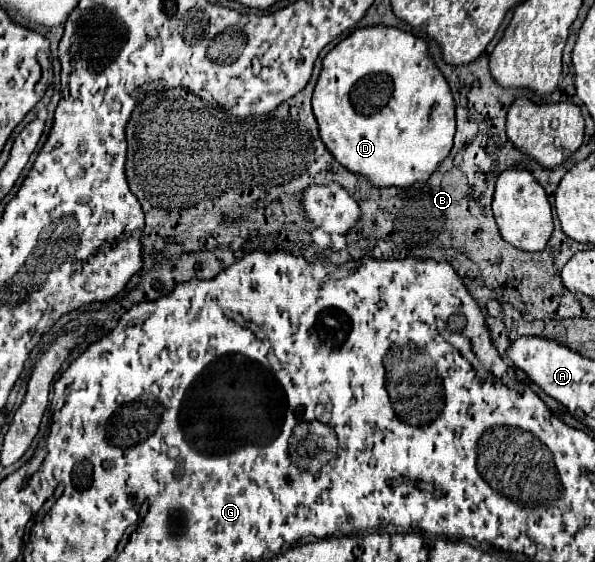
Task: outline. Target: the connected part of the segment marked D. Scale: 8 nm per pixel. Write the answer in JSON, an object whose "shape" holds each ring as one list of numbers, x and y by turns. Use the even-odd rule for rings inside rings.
{"shape":[[369,26,369,28,359,28,345,40,341,40,325,58,323,58,323,68,317,80,317,86,313,90,313,114,319,124,319,134,323,138,323,144,331,154,335,154,335,160,339,160,349,172,355,172,359,176,365,176,375,188,409,188,417,182,427,182,429,176,441,166,441,162,449,156,453,148,453,134,455,134,455,102,451,98,451,90,447,86,447,80,435,66,435,62,427,54,427,44,413,36,411,32,399,30,399,28,387,28,387,26]]}

